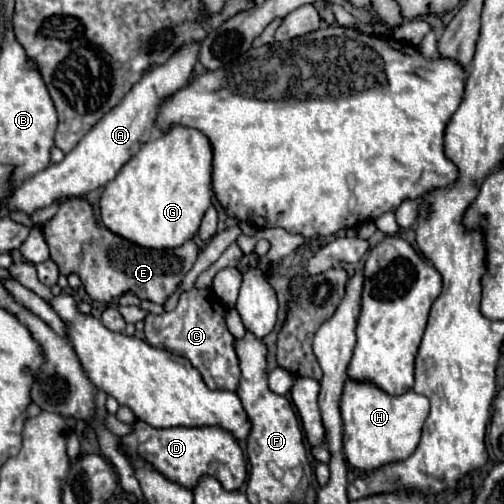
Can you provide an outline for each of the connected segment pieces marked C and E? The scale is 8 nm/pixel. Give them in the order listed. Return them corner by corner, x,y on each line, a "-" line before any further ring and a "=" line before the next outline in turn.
192,288
180,294
180,300
174,310
164,314
148,314
144,334
150,346
168,350
172,354
180,354
192,362
192,366
202,374
204,382
212,390
236,390
240,380
238,358
234,352
234,336
226,328
226,308
214,306
218,300
212,298
212,290
=
68,198
60,202
56,216
42,226
46,242
50,246
50,260
54,260
62,274
76,272
96,302
110,302
126,292
136,294
140,300
146,298
154,304
164,304
178,288
182,276
196,262
200,248
188,240
180,248
172,250
146,250
140,248
106,228
100,228
94,220
94,210
86,200

